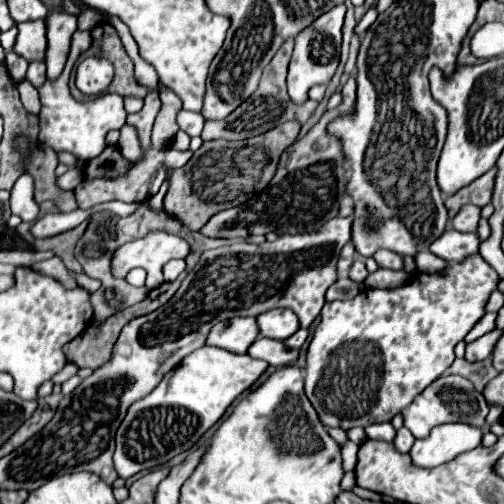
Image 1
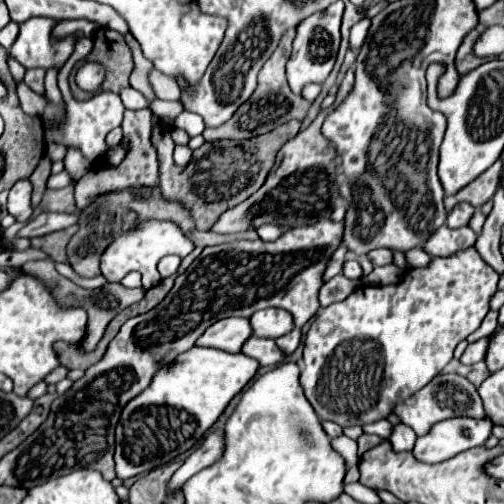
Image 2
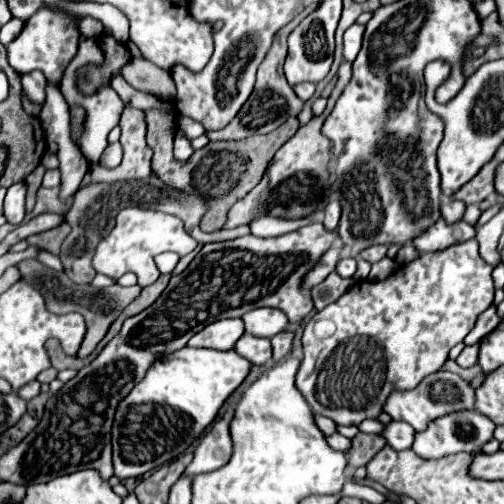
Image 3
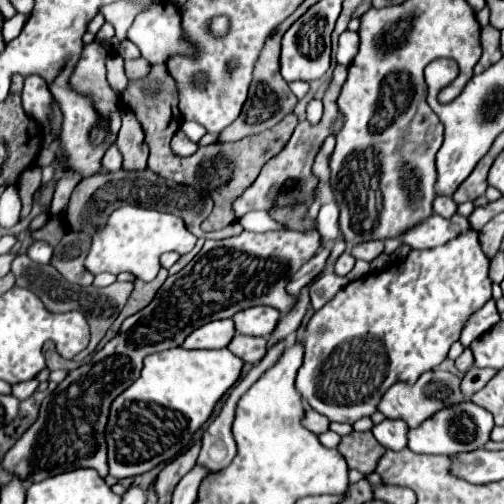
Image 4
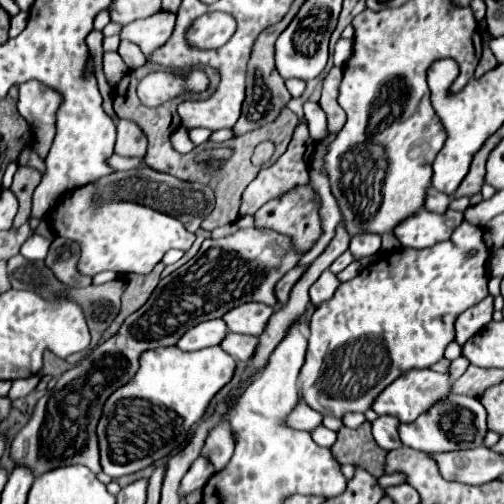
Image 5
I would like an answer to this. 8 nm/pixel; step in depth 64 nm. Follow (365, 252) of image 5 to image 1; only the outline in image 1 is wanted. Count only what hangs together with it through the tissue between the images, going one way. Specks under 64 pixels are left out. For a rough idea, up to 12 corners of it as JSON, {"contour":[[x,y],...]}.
{"contour":[[376,252],[380,268],[404,270],[404,260],[396,252]]}

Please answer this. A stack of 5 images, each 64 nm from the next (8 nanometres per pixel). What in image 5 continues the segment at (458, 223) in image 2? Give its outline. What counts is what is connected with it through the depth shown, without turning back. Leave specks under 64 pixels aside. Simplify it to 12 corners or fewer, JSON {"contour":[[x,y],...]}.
{"contour":[[428,190],[426,210],[444,214],[450,206],[450,198]]}

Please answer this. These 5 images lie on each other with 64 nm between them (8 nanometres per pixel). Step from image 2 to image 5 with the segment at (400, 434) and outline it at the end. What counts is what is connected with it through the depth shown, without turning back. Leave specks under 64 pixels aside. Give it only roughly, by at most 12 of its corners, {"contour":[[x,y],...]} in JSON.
{"contour":[[380,416],[372,434],[384,450],[400,448],[400,420]]}

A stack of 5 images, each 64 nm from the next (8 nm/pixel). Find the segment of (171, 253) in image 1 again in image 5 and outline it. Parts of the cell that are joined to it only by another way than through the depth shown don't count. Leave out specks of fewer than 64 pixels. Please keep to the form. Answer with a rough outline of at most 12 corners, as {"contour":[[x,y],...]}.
{"contour":[[64,194],[46,216],[86,276],[150,274],[196,236],[140,204]]}

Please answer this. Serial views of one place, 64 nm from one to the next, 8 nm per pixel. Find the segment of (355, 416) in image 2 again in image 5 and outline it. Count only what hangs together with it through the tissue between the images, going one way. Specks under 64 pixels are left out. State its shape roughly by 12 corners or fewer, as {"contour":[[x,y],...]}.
{"contour":[[482,228],[380,254],[310,318],[304,402],[342,420],[442,360],[488,296]]}

